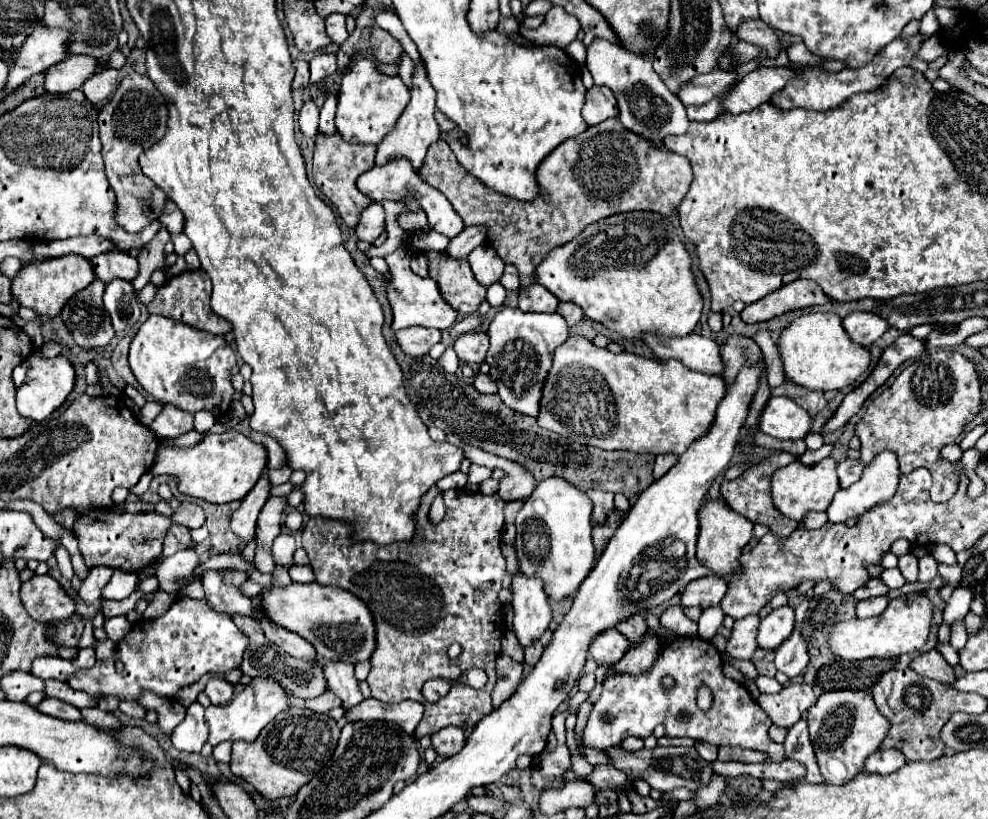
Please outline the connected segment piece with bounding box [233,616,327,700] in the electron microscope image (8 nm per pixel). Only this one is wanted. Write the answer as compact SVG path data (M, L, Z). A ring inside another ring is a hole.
M235 616L233 622L241 628L241 632L249 638L249 646L243 654L243 662L241 662L241 670L243 674L251 676L251 678L269 678L273 682L279 682L281 688L285 690L285 694L295 696L295 698L315 698L315 692L325 692L327 690L327 678L323 672L323 666L319 662L307 662L307 660L297 660L293 656L289 656L287 652L283 652L281 648L277 648L275 644L271 644L261 628L259 628L259 620L251 618L247 620L245 616Z

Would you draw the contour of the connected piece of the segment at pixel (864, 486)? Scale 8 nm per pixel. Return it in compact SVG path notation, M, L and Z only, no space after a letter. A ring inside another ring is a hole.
M879 452L863 470L863 476L857 484L853 484L847 490L839 490L831 502L831 506L827 508L827 516L831 522L845 522L849 518L859 518L863 516L867 510L879 506L879 504L887 504L887 500L891 500L891 496L895 496L897 488L899 488L899 462L895 452Z

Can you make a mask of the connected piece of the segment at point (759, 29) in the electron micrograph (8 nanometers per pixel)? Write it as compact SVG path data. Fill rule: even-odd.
M759 18L747 20L747 24L743 24L743 28L739 28L737 38L745 40L745 42L753 42L759 48L767 50L767 58L779 56L779 36L767 24L763 24L763 20L759 20Z

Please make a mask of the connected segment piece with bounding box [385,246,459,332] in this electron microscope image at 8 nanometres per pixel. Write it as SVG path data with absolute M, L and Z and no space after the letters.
M407 246L397 248L385 260L387 260L389 270L391 270L391 278L389 278L389 286L387 286L387 298L389 298L389 304L393 308L393 324L391 324L391 328L395 332L401 330L401 328L407 328L407 326L427 326L427 328L447 330L457 322L459 314L441 296L437 282L431 280L431 278L419 278L419 276L415 276L411 272L411 268L409 268L411 250Z

